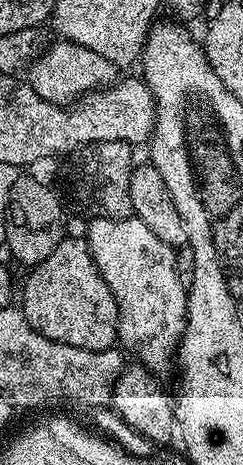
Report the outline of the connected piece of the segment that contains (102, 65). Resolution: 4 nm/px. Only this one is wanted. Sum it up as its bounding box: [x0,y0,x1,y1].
[26,41,118,105]

